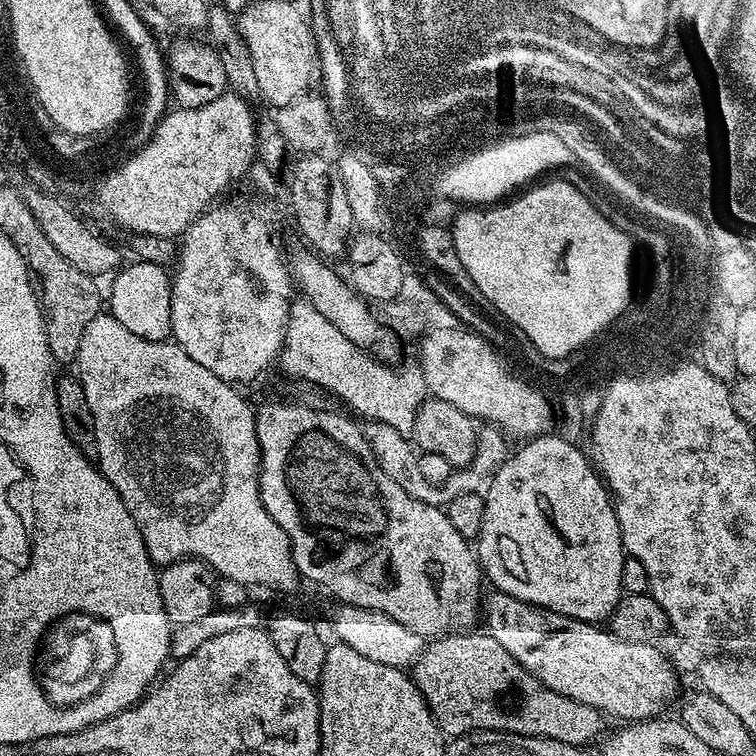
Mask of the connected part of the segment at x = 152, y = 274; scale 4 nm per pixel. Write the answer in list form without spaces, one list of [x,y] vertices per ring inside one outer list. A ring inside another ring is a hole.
[[[141,260],[121,267],[111,277],[111,280],[111,316],[118,322],[122,322],[122,326],[126,326],[126,330],[130,330],[130,334],[138,334],[138,338],[168,340],[172,334],[172,323],[170,322],[172,282],[169,273],[163,267]]]

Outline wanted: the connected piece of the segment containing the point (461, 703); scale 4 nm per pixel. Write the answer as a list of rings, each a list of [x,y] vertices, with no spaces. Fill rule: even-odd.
[[[476,631],[442,636],[425,643],[423,652],[410,669],[412,681],[418,686],[422,698],[426,698],[441,732],[452,738],[466,736],[469,732],[509,732],[519,736],[545,736],[548,740],[577,746],[591,745],[591,740],[606,723],[597,708],[574,702],[574,698],[550,690],[550,686],[538,682],[538,678],[527,672],[487,631]]]

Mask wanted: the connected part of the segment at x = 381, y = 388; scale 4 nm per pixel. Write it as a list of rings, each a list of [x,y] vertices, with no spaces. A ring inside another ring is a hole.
[[[293,299],[292,308],[288,312],[288,329],[284,335],[284,345],[278,357],[278,368],[296,380],[305,380],[308,384],[317,384],[318,387],[325,388],[330,395],[337,396],[344,404],[349,404],[357,417],[365,416],[363,418],[365,421],[394,426],[397,434],[411,434],[414,430],[414,418],[422,402],[429,395],[428,387],[419,366],[392,367],[396,366],[381,362],[365,349],[350,342],[350,338],[346,338],[346,334],[342,334],[338,326],[334,326],[326,317],[318,314],[318,310],[314,310],[314,306],[307,300]]]

